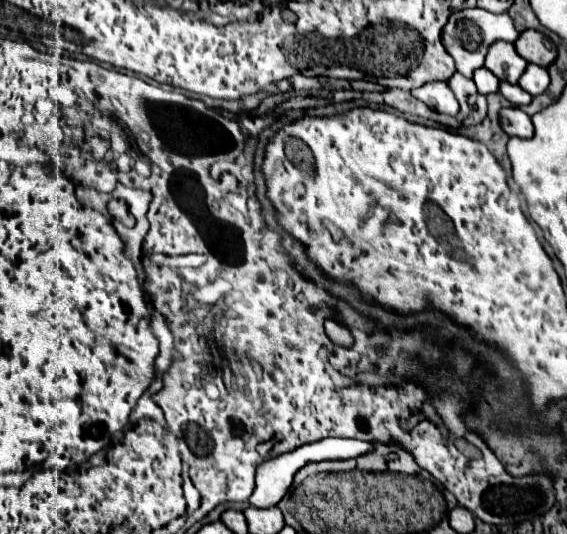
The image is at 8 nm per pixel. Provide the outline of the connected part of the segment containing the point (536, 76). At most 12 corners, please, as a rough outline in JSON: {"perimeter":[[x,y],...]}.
{"perimeter":[[528,64],[518,80],[532,96],[550,84],[546,68]]}

